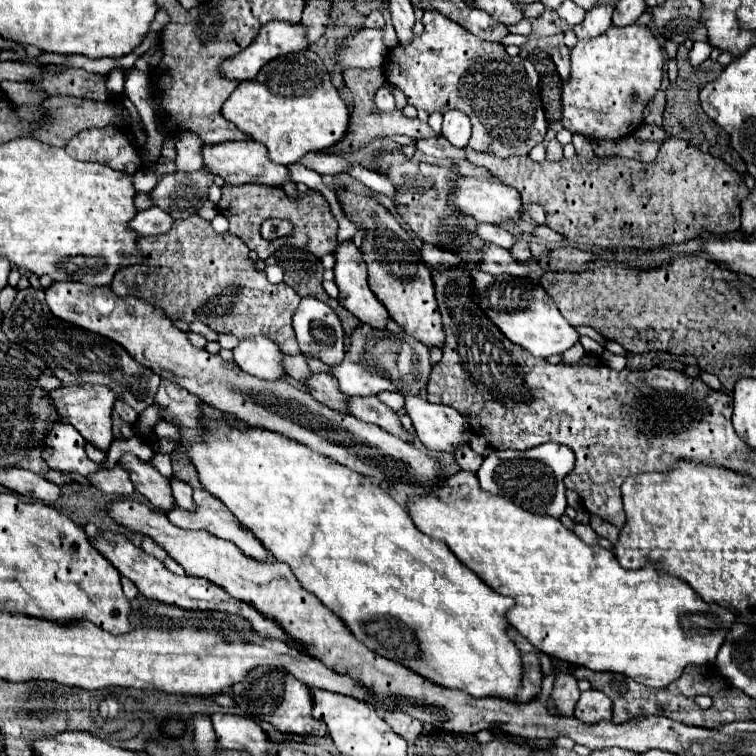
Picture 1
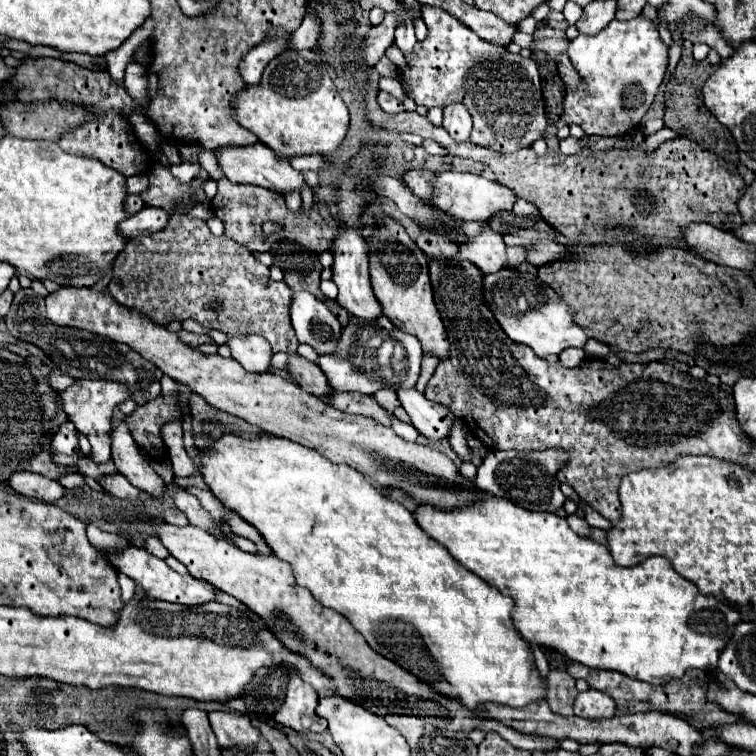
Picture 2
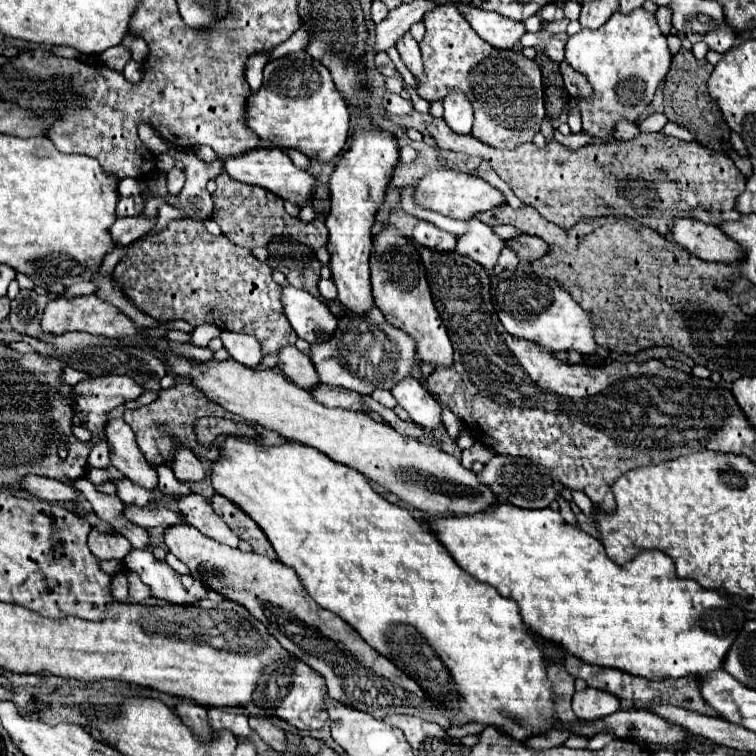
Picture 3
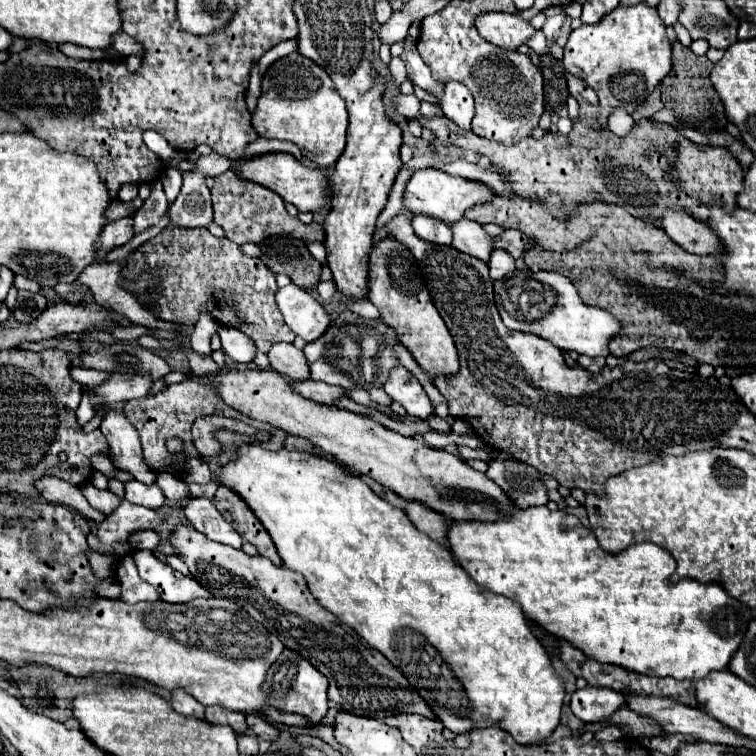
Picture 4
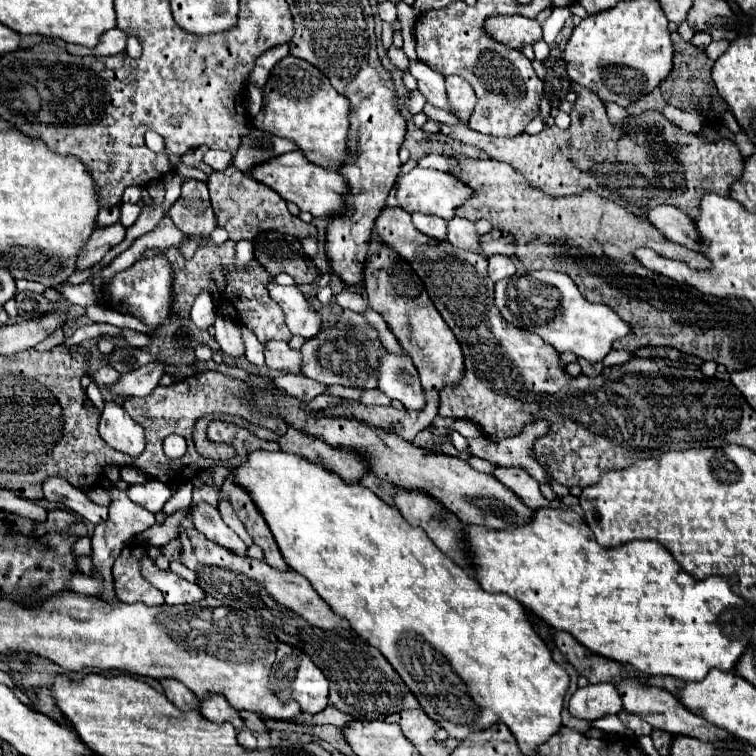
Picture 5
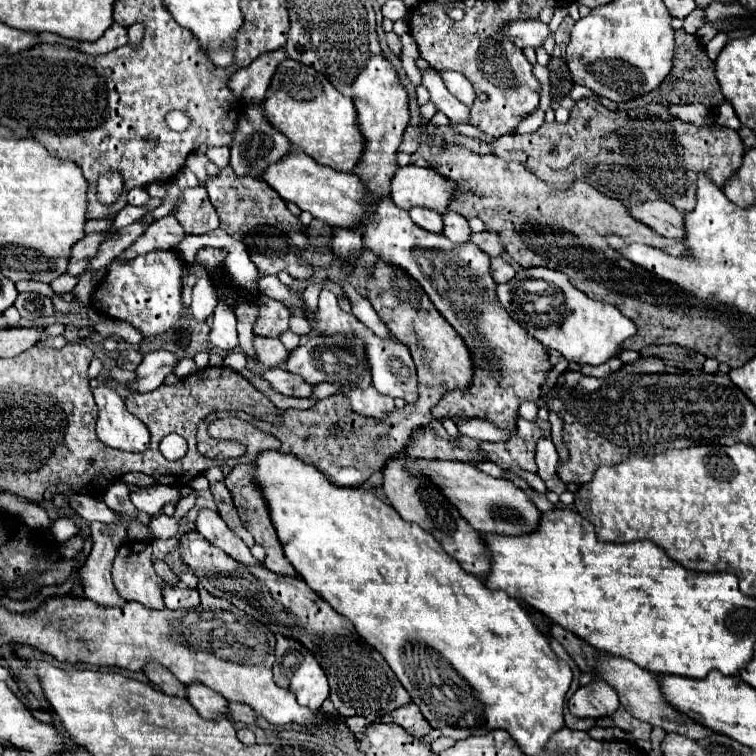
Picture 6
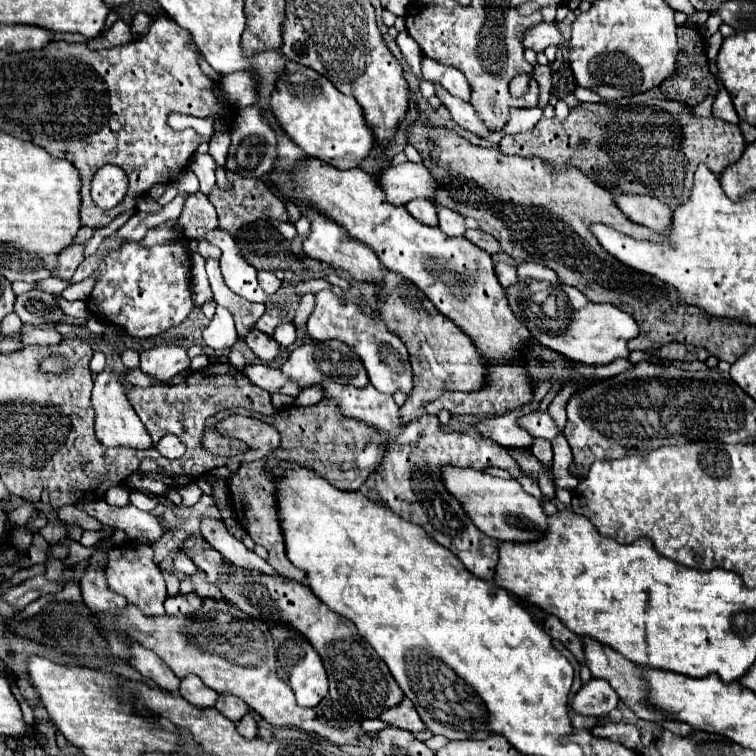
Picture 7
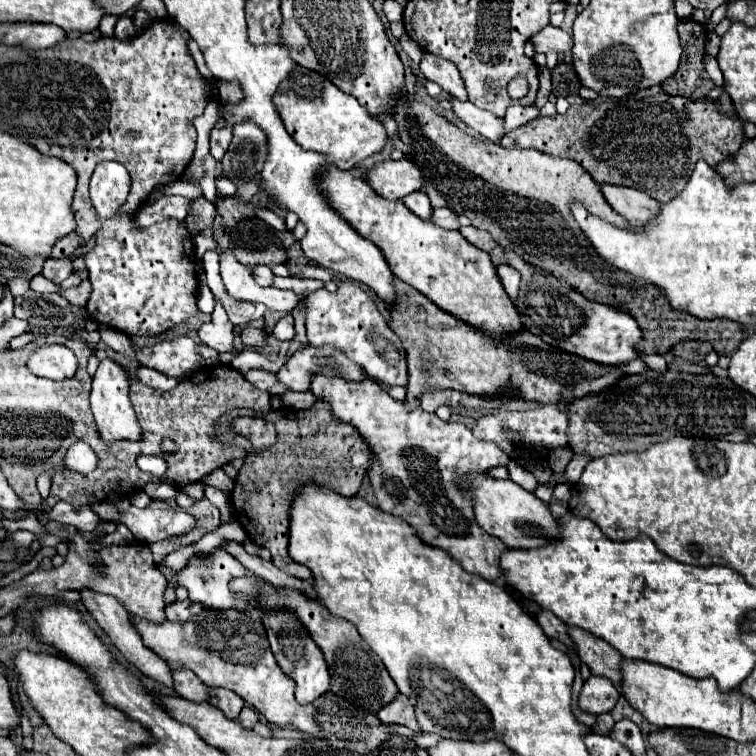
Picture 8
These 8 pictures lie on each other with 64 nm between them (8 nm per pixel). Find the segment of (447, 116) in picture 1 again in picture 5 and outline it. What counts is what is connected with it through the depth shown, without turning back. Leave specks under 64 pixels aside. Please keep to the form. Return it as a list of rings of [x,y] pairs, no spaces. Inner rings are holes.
[[[446,76],[446,92],[450,98],[450,106],[456,110],[456,116],[460,120],[468,120],[476,106],[476,94],[472,86],[460,76]]]

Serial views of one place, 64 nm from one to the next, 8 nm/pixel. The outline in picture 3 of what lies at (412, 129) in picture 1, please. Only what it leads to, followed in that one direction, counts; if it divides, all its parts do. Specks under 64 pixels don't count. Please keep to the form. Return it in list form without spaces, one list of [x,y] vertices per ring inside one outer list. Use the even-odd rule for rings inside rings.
[[[412,112],[406,116],[390,116],[390,118],[396,120],[402,128],[416,128],[422,134],[434,136],[440,148],[464,152],[464,154],[488,160],[490,166],[496,170],[496,174],[512,188],[512,192],[522,202],[534,206],[546,220],[552,220],[554,224],[560,224],[560,228],[566,228],[566,230],[572,228],[580,218],[600,216],[604,214],[602,210],[608,210],[608,208],[614,214],[632,216],[640,224],[650,226],[660,234],[668,234],[670,224],[678,216],[690,216],[714,226],[720,226],[724,220],[736,220],[740,216],[740,212],[736,210],[736,198],[744,192],[746,178],[736,168],[736,164],[722,152],[712,152],[710,148],[704,148],[696,142],[684,142],[678,138],[666,136],[662,132],[640,132],[634,140],[626,140],[626,142],[624,140],[592,142],[576,150],[570,150],[564,144],[558,144],[556,140],[546,142],[542,150],[534,142],[520,144],[514,150],[500,150],[476,140],[472,134],[460,136],[458,132],[452,132],[448,124],[444,124],[444,118],[434,118],[430,114],[420,114],[420,112]]]

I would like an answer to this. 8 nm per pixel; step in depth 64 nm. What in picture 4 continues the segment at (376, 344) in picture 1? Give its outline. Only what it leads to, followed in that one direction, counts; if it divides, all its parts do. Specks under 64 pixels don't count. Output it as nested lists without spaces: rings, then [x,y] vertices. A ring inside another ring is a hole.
[[[344,310],[340,322],[334,322],[318,340],[304,346],[304,356],[310,366],[310,378],[342,388],[372,390],[388,380],[388,372],[398,358],[392,352],[394,332],[380,320],[366,320],[350,310]],[[368,342],[368,346],[366,346]]]

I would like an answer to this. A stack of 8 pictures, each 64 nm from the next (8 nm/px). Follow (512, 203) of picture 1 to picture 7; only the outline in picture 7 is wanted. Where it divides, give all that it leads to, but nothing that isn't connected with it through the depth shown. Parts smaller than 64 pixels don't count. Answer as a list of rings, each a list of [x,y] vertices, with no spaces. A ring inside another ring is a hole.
[[[404,162],[404,164],[388,164],[376,176],[380,188],[392,204],[404,206],[414,198],[430,198],[436,190],[434,178],[422,164]]]

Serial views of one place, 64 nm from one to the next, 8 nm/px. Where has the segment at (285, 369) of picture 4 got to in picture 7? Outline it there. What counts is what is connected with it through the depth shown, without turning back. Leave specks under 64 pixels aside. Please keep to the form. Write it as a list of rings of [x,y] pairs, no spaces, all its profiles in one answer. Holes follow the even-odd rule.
[[[252,328],[246,334],[246,344],[260,360],[274,360],[276,356],[280,356],[278,342],[272,336],[268,336],[264,332],[258,332],[256,328]]]

